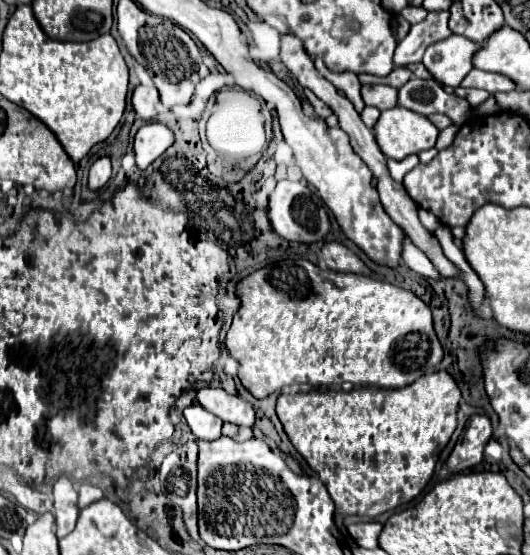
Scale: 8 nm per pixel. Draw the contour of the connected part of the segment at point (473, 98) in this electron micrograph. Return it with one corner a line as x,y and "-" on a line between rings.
455,88
455,94
461,96
461,98
467,98
471,106
477,106
481,102
485,102
489,98
489,92
487,90
479,90
479,88

